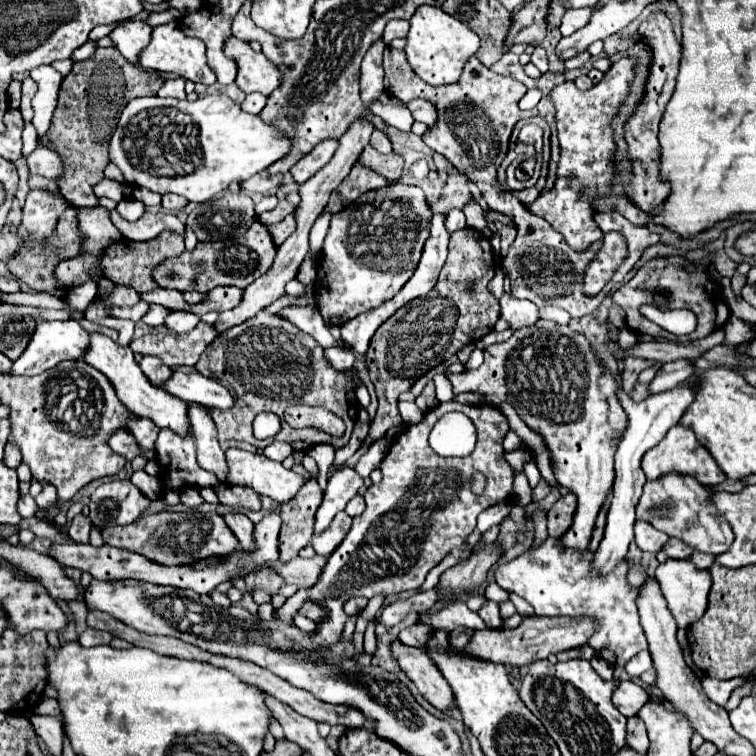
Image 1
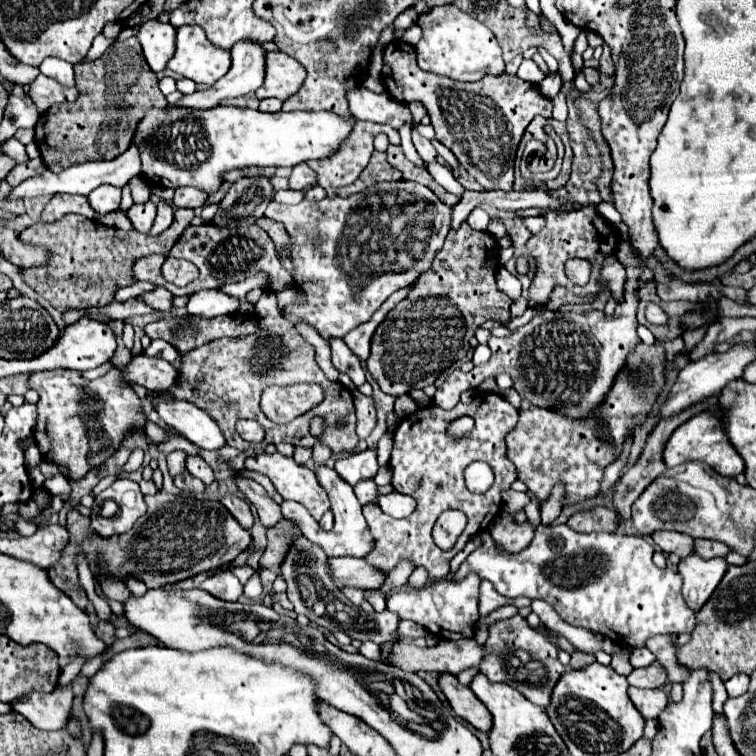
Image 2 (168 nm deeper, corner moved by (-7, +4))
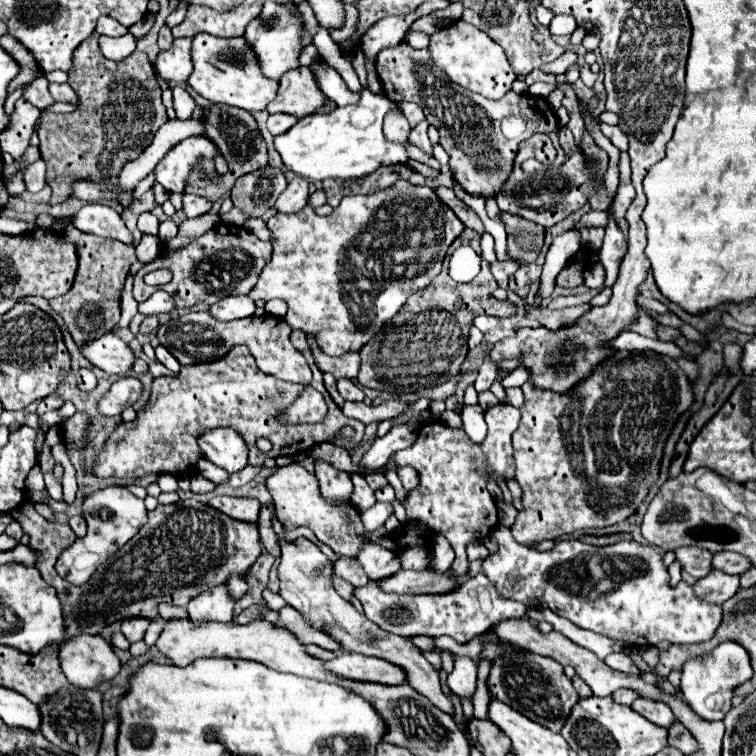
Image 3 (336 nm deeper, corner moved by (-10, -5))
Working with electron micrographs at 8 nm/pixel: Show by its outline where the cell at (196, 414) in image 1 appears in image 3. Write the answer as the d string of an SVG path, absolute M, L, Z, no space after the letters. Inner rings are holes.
M300 537L292 543L288 543L286 539L278 539L278 543L282 549L280 565L278 565L278 579L280 579L278 593L290 607L300 611L302 617L308 619L308 623L312 627L316 627L316 629L324 631L326 635L330 635L332 639L336 639L344 653L372 655L372 657L386 659L398 667L404 667L404 671L408 675L408 683L416 691L426 695L436 707L440 707L442 711L452 715L452 701L440 689L438 671L424 659L424 655L420 651L416 651L412 637L402 637L402 635L384 631L382 627L372 623L364 613L356 611L356 607L352 603L344 601L334 591L334 585L332 585L332 577L334 577L332 561L312 541Z

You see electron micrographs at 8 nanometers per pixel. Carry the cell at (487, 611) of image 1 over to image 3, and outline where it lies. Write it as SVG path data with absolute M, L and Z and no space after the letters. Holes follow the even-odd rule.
M522 649L510 653L508 657L494 659L488 675L488 689L494 699L504 701L506 705L520 711L536 723L550 727L550 731L554 733L560 731L564 719L568 717L568 711L572 709L572 703L576 703L578 699L578 693L572 687L572 681L564 675L560 663L556 663L550 657L542 657L538 653Z

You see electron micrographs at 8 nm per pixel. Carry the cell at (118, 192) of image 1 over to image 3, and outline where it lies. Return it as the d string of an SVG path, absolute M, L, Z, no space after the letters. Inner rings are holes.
M88 203L74 215L74 225L84 233L94 233L100 237L118 239L122 243L132 243L132 235L126 229L120 213L104 203Z

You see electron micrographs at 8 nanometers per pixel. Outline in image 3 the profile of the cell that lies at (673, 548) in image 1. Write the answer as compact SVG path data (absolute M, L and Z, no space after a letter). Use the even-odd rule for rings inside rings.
M718 551L712 557L712 567L720 569L724 573L740 575L740 573L750 569L750 561L744 555L738 555L738 553L732 553L732 551Z

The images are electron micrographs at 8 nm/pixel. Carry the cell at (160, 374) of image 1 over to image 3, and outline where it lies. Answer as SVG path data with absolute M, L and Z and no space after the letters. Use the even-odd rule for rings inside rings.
M158 345L156 347L156 359L164 365L164 367L168 367L170 371L174 371L174 373L178 373L178 369L180 369L180 363L168 353L168 349L166 347L162 347L162 345Z

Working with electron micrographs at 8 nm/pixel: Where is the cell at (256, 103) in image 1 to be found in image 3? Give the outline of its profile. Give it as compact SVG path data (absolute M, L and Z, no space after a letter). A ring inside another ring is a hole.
M274 113L268 117L268 129L272 135L278 135L278 133L284 133L288 131L288 127L292 127L298 119L288 115L288 113Z

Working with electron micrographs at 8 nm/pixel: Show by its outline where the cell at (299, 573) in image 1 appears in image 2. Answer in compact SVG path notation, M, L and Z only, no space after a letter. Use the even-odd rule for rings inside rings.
M329 558L329 566L337 588L343 588L343 586L355 586L361 590L381 588L387 578L387 574L373 570L369 562L363 562L357 558Z

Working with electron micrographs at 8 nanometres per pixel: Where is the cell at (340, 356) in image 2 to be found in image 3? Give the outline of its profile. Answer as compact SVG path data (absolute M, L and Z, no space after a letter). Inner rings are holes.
M346 377L338 379L338 391L346 401L362 401L364 399L362 389L352 379L346 379Z

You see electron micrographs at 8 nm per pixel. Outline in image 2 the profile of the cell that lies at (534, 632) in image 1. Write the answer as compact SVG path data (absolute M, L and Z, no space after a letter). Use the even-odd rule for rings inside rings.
M475 638L471 640L441 640L433 648L419 648L413 644L393 644L389 656L385 658L387 664L397 666L405 672L449 672L457 676L461 670L479 666L485 648L481 648Z

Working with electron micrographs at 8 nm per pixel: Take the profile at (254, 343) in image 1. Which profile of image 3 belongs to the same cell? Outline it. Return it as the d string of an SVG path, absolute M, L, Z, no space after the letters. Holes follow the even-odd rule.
M292 331L290 335L292 345L306 357L310 369L312 369L312 387L318 389L326 403L328 403L328 415L318 425L278 425L274 419L274 413L278 409L284 409L288 403L296 399L296 395L304 389L300 383L290 383L276 379L264 371L258 369L252 353L246 345L236 345L228 351L226 357L210 361L210 363L194 363L180 369L178 375L158 377L152 383L152 395L148 405L138 413L138 419L130 425L122 425L114 435L110 435L106 449L98 457L98 463L94 467L94 473L98 477L142 477L146 473L170 473L174 477L186 477L196 473L196 461L202 457L196 437L204 429L212 427L232 427L236 429L242 439L248 445L248 463L250 465L264 465L264 459L268 457L280 457L280 455L298 455L302 451L310 451L310 447L332 441L348 451L352 451L356 445L360 445L364 437L364 423L358 423L356 437L352 441L344 441L336 437L336 431L342 425L348 425L352 417L346 417L342 409L332 401L330 393L324 387L322 371L314 363L314 355L310 349L310 343L306 339L304 331ZM266 437L272 441L270 453L260 453L256 449L256 439Z

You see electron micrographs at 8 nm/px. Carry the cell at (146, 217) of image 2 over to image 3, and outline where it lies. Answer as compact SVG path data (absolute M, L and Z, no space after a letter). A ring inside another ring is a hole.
M144 233L138 247L136 247L136 257L138 257L138 261L148 263L160 255L160 249L162 249L162 243L160 243L158 235Z

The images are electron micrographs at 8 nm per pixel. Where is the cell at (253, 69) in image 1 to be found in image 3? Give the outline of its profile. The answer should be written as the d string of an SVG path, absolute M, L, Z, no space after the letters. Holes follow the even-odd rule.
M296 67L282 75L276 99L266 107L268 113L290 113L304 117L316 111L324 103L322 91L314 83L314 75L308 67Z

